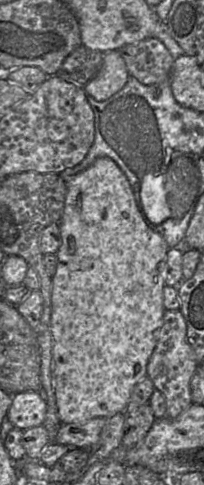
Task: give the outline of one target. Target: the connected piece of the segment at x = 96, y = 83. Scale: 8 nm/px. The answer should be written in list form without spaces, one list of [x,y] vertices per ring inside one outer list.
[[[118,50],[104,53],[97,74],[84,85],[86,94],[97,101],[105,101],[120,91],[128,81],[129,73]]]

